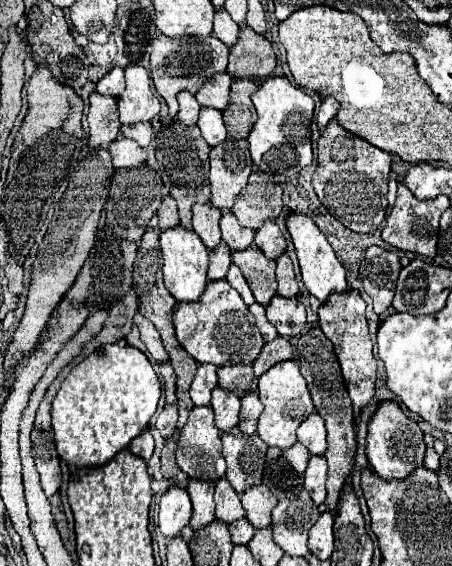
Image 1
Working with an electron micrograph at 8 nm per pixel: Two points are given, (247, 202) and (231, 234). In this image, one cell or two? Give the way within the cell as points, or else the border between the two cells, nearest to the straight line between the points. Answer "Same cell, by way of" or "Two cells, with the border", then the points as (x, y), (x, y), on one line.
Two cells, with the border (231, 210), (232, 214), (238, 219), (238, 222), (242, 226), (245, 226), (246, 228), (251, 228), (255, 231)

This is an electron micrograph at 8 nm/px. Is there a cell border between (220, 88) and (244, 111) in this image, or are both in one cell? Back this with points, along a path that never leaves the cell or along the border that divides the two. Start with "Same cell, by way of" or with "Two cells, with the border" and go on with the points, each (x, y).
Two cells, with the border (222, 111), (224, 111), (226, 109), (226, 106), (229, 104), (230, 90), (233, 79)

